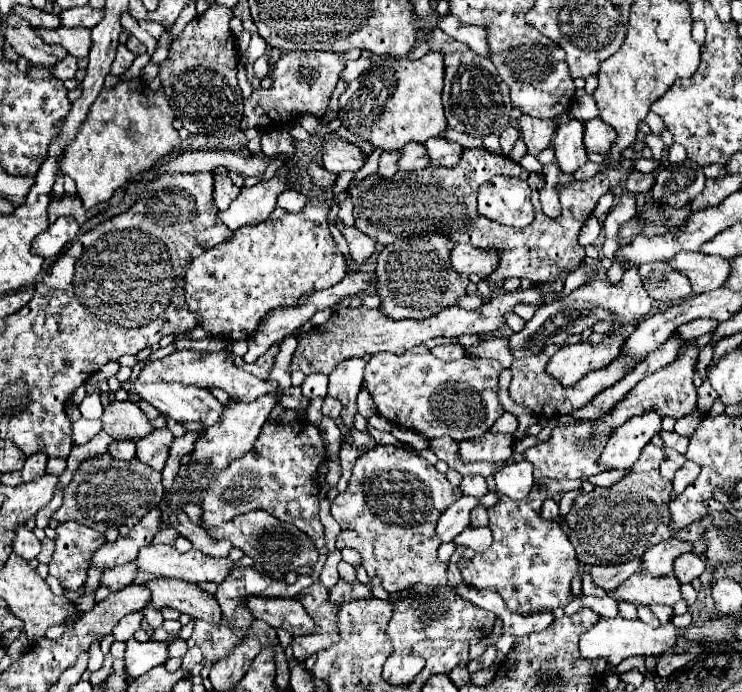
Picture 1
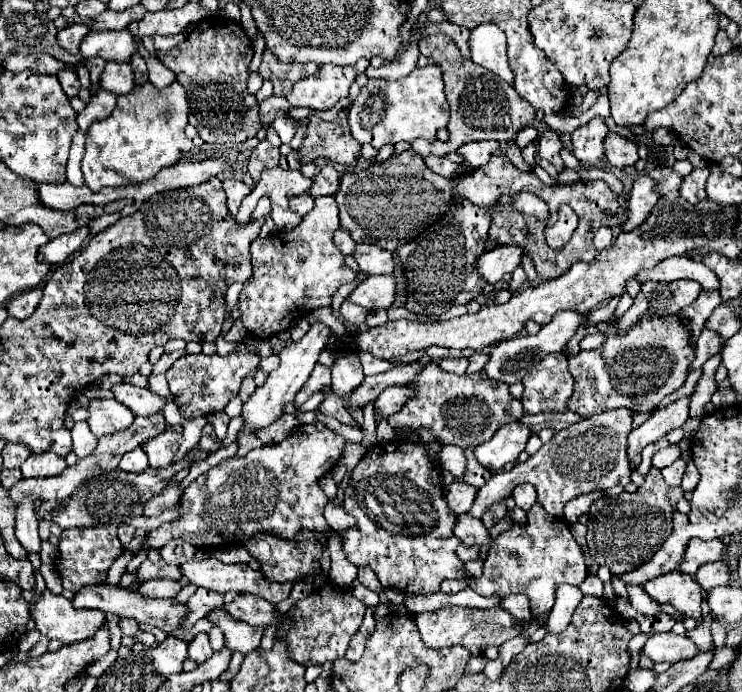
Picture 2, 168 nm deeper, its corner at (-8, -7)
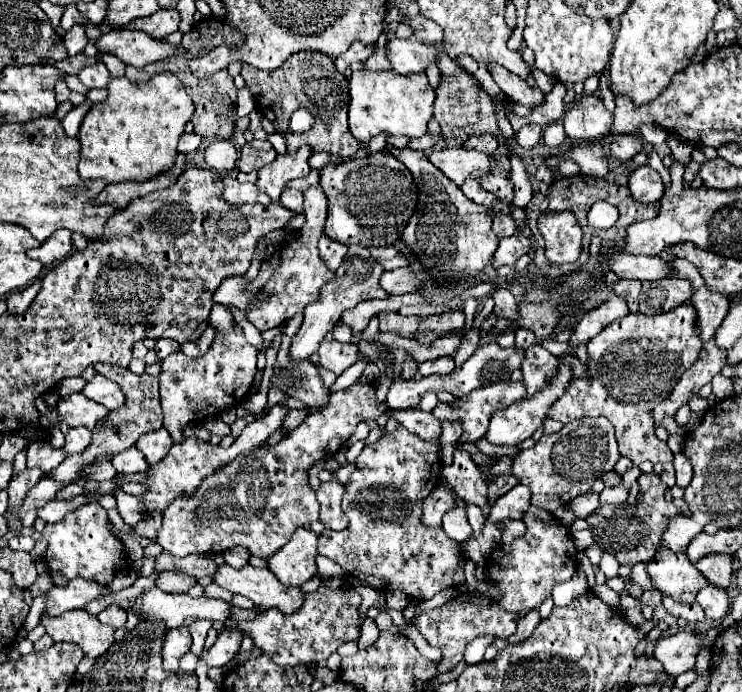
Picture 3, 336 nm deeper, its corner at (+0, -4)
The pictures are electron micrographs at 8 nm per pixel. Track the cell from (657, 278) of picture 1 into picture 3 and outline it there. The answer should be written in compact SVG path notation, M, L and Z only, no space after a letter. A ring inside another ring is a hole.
M668 277L662 281L642 283L640 291L640 313L644 315L658 315L676 309L678 305L686 303L692 295L690 283L684 279Z

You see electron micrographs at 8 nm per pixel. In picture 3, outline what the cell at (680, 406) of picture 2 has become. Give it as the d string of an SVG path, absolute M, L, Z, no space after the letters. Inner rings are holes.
M708 343L708 347L704 347L708 351L706 359L698 359L690 369L684 371L684 375L680 377L680 381L676 383L674 391L654 407L652 417L658 423L660 419L666 417L674 417L676 411L688 403L692 399L692 395L696 391L700 391L706 383L712 381L712 377L716 373L720 373L720 369L724 367L724 351L720 351L716 347L716 343Z

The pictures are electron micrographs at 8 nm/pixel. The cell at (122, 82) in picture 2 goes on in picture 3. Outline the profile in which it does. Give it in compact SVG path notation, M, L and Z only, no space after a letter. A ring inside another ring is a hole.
M98 61L94 65L88 65L84 67L80 73L78 73L78 79L88 87L88 89L106 89L108 87L108 81L110 81L110 71L108 67L104 65L104 61Z

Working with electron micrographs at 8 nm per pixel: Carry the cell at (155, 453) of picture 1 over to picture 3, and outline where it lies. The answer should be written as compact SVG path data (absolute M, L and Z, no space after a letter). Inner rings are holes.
M162 427L162 429L156 429L156 431L150 431L146 433L144 437L140 437L136 441L136 449L142 451L142 455L146 457L148 465L156 465L166 453L168 453L168 447L172 447L172 437L168 435L168 431Z

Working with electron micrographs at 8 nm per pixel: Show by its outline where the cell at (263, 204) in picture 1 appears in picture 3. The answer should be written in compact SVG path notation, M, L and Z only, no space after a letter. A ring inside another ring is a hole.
M300 147L296 153L278 155L272 163L264 165L258 171L258 181L256 181L258 191L266 193L272 199L272 203L276 203L288 181L306 177L310 173L310 167L308 167L310 153L312 153L310 147Z

